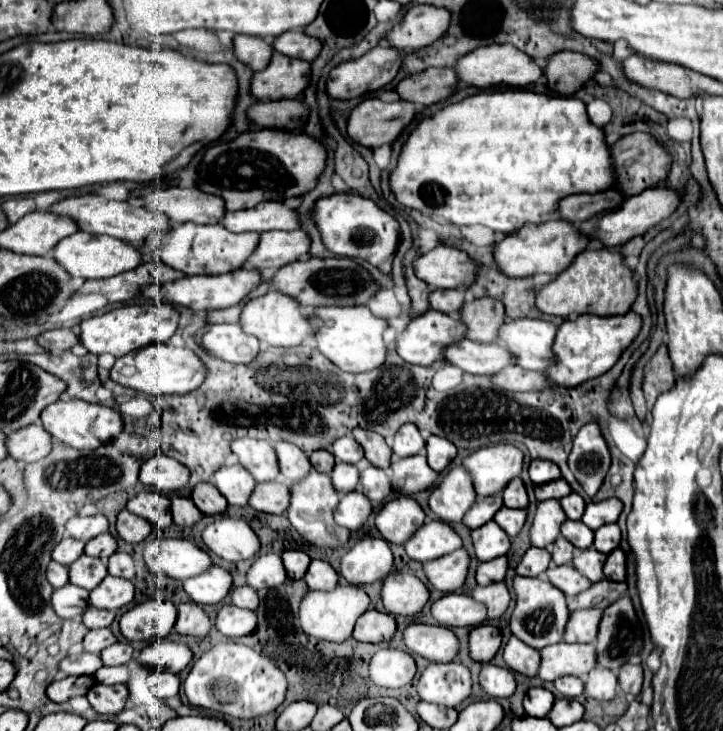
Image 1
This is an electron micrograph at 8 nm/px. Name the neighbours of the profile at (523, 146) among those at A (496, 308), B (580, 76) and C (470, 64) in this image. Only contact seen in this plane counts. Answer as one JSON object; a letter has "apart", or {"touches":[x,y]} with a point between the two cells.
{"A":"apart","B":{"touches":[561,94]},"C":{"touches":[502,87]}}

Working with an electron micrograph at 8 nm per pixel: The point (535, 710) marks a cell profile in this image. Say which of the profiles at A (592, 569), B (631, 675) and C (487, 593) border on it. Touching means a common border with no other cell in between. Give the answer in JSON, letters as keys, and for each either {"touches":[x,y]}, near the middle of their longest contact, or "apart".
{"A":"apart","B":"apart","C":"apart"}

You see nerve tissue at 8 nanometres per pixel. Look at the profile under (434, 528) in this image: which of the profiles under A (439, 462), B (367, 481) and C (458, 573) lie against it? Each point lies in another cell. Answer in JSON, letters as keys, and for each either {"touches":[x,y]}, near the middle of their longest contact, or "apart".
{"A":"apart","B":"apart","C":{"touches":[443,556]}}

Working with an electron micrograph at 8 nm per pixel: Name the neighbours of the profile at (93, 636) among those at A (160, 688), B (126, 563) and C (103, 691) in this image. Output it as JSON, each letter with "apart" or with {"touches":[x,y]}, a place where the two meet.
{"A":"apart","B":"apart","C":"apart"}

